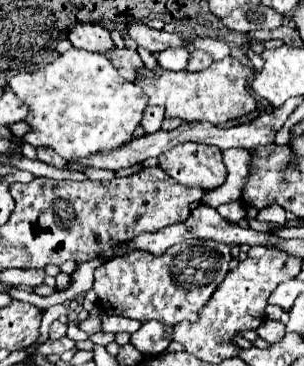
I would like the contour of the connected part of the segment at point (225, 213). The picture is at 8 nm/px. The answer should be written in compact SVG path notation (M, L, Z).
M241 199L231 201L231 203L225 203L225 205L219 205L217 211L221 213L223 219L229 219L229 221L233 221L233 223L237 223L239 219L243 219L243 217L247 215L245 203L241 203Z

